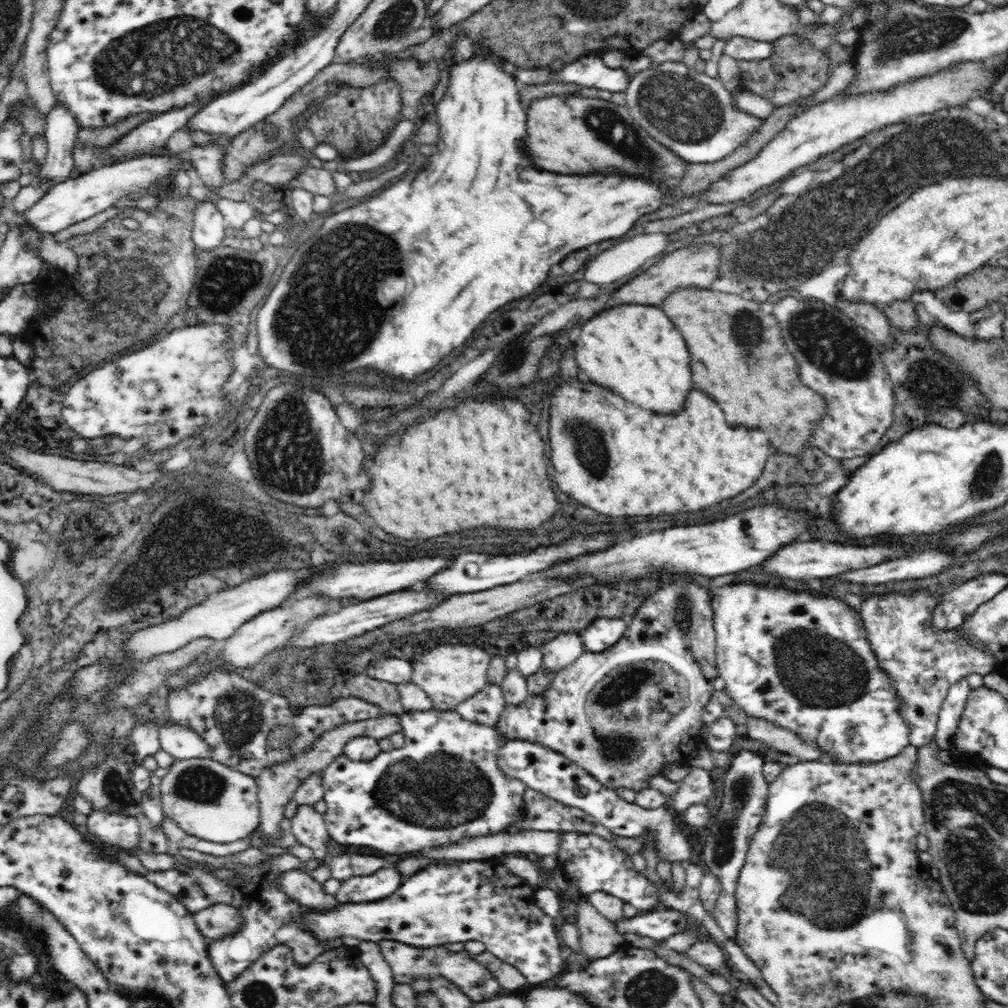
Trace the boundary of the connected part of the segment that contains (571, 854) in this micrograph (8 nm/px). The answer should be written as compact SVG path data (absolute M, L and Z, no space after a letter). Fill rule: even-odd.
M563 833L560 840L560 850L556 852L559 868L564 872L570 884L578 886L585 895L604 891L618 897L622 902L628 902L640 912L655 910L658 901L658 887L643 874L634 869L630 855L618 848L612 841L601 836L584 833Z

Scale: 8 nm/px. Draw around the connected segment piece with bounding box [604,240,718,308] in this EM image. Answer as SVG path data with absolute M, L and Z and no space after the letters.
M682 240L671 242L666 256L662 256L654 266L650 266L646 272L638 274L632 278L628 284L620 286L616 294L604 304L608 306L618 306L618 304L646 304L646 306L658 306L662 304L664 296L674 292L676 288L686 288L686 286L698 286L698 288L708 288L710 282L716 278L716 268L718 268L718 250L714 248L702 248L702 250L678 250L682 246Z

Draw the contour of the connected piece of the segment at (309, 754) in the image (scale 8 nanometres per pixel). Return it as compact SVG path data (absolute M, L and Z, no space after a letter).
M383 714L373 719L344 723L324 732L310 748L306 748L300 754L294 754L286 762L276 762L275 766L266 768L257 779L259 798L259 825L249 836L252 846L259 849L266 848L268 840L278 840L283 837L280 829L280 822L284 818L284 806L293 798L298 786L302 785L306 778L312 774L322 773L337 756L340 756L346 746L346 742L356 737L372 737L376 740L386 738L394 732L400 732L401 727L399 717L396 715Z

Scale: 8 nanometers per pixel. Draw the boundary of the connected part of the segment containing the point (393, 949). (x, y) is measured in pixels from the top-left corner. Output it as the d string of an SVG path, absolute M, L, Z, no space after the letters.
M393 940L378 941L376 943L380 947L383 959L390 965L393 980L397 984L411 984L416 978L432 980L432 978L440 976L460 988L474 1003L492 1000L502 990L502 985L490 972L490 969L486 965L476 961L466 949L460 952L452 952L446 949L444 945L426 948Z

